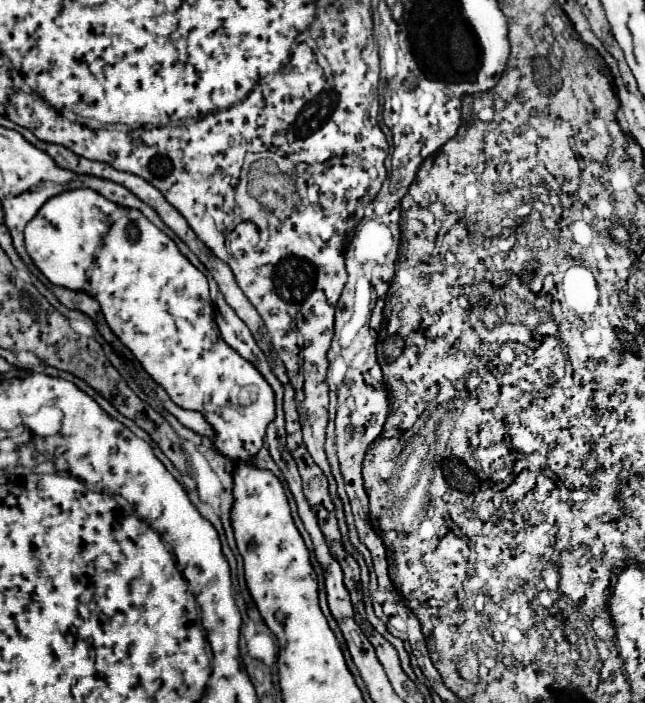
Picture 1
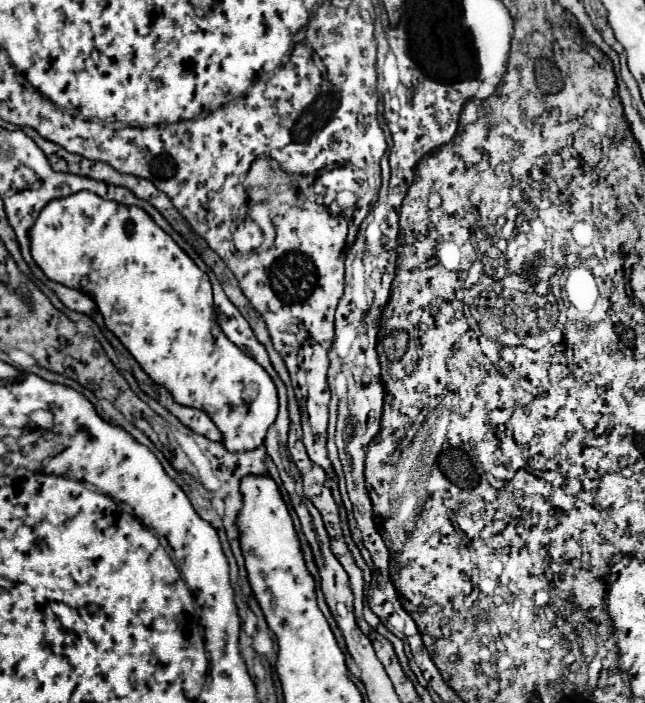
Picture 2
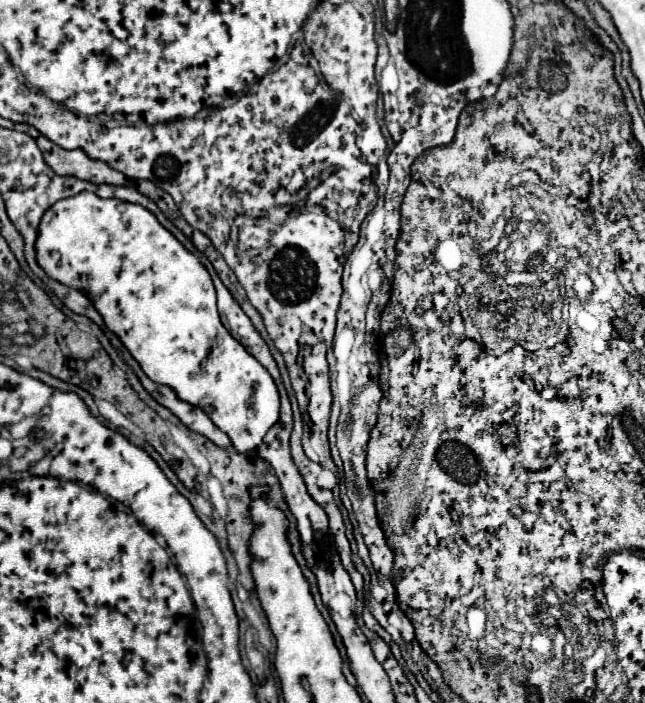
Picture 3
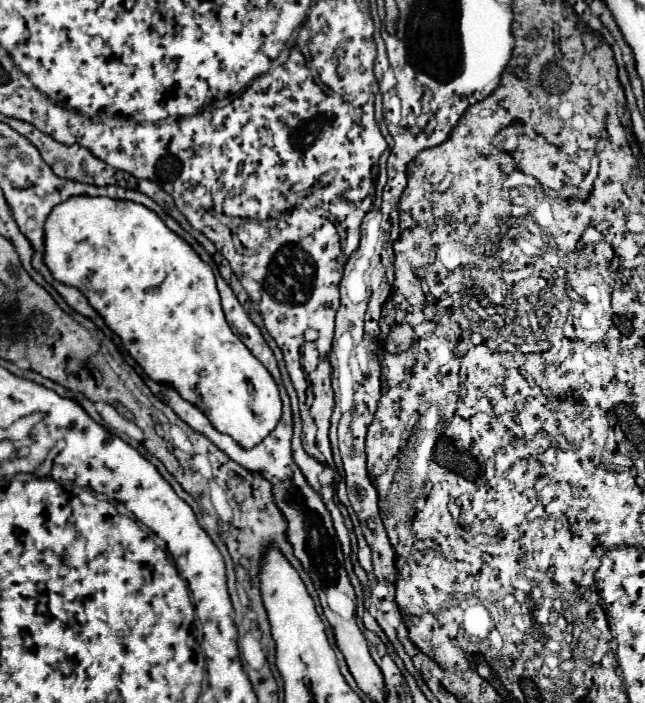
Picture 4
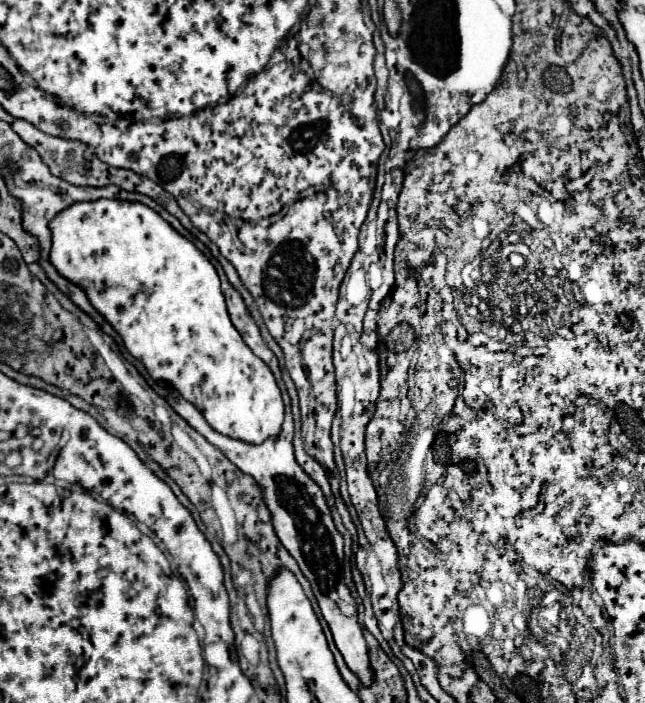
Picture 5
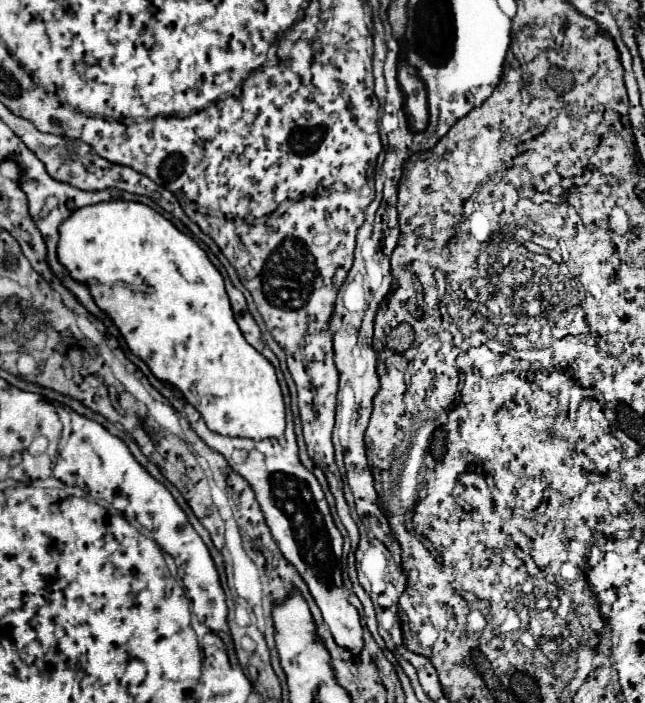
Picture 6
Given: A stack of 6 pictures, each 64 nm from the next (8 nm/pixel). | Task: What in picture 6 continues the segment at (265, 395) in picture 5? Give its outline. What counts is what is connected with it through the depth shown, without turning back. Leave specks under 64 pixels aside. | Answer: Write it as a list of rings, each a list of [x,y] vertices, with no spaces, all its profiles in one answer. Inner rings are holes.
[[[116,200],[116,202],[104,202],[104,204],[96,204],[96,206],[88,206],[88,208],[80,208],[80,212],[74,212],[68,220],[64,220],[64,224],[60,226],[60,262],[68,268],[68,272],[72,272],[72,278],[88,284],[96,304],[100,304],[100,308],[104,308],[104,312],[110,314],[110,318],[114,320],[114,324],[120,328],[128,348],[142,358],[148,368],[152,370],[152,374],[162,380],[162,382],[170,382],[172,386],[176,386],[184,398],[202,414],[206,426],[218,434],[224,436],[240,436],[240,438],[252,438],[252,440],[264,440],[264,438],[280,438],[284,434],[284,402],[282,402],[282,392],[280,392],[280,384],[276,380],[276,372],[274,366],[256,350],[252,348],[240,326],[236,324],[226,288],[224,288],[224,278],[222,274],[214,268],[214,264],[210,262],[210,258],[206,256],[206,252],[186,234],[182,234],[170,220],[166,220],[162,214],[158,214],[156,210],[148,208],[146,204],[140,202],[124,202],[124,200]]]

